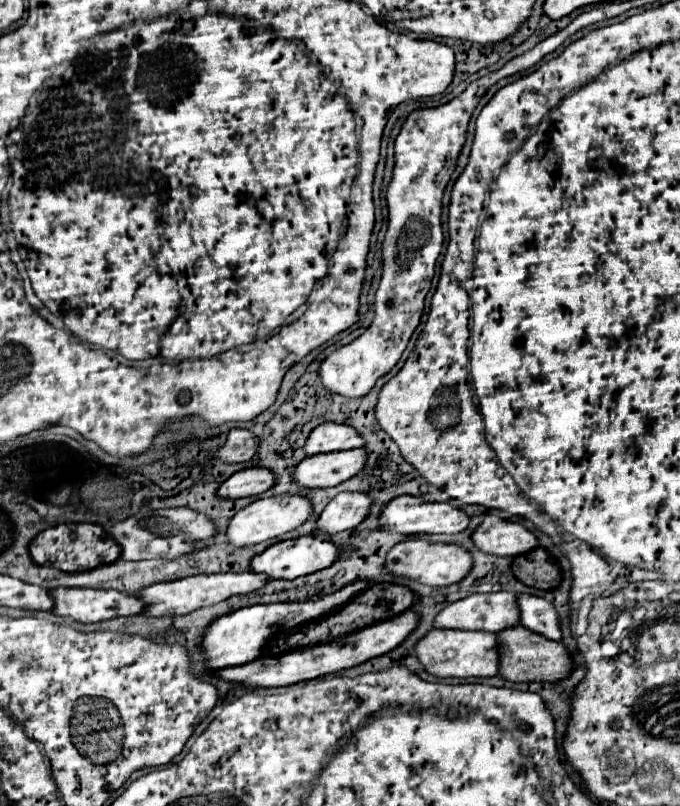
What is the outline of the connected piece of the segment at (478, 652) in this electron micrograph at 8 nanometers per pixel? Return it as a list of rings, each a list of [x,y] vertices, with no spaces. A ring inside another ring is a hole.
[[[430,630],[414,646],[418,662],[428,674],[438,678],[470,678],[470,676],[496,676],[498,674],[498,650],[496,634],[488,632],[464,632],[464,630]]]

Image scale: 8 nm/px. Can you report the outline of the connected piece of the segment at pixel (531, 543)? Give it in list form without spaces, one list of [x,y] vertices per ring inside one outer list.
[[[488,516],[484,522],[474,530],[472,542],[478,550],[494,556],[518,556],[530,552],[538,546],[538,540],[532,532],[528,532],[522,524]]]

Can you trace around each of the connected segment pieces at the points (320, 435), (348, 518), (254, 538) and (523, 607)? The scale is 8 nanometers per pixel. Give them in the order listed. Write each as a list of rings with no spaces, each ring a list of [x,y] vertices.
[[[320,424],[314,428],[304,444],[306,456],[314,456],[320,452],[340,452],[340,450],[352,450],[352,448],[362,448],[364,440],[360,434],[346,424]]]
[[[364,492],[338,494],[336,498],[332,498],[332,502],[328,502],[328,506],[318,516],[316,530],[312,534],[330,538],[338,532],[352,530],[366,518],[370,504],[372,500]]]
[[[280,494],[280,496],[272,496],[272,498],[260,498],[254,500],[252,504],[248,504],[246,508],[238,510],[230,520],[228,520],[228,528],[226,528],[226,538],[232,546],[246,546],[246,544],[258,544],[258,542],[266,542],[270,538],[276,538],[284,532],[290,532],[294,528],[298,528],[312,512],[312,506],[308,502],[308,498],[300,496],[300,494]]]
[[[518,594],[516,596],[518,610],[520,610],[520,624],[536,634],[546,636],[548,640],[560,640],[560,626],[554,606],[540,596]]]

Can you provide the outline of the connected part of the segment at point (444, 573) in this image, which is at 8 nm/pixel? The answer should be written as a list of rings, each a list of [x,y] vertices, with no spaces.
[[[406,540],[398,542],[386,556],[386,570],[398,578],[410,578],[426,586],[448,586],[462,580],[472,568],[470,554],[454,544],[426,542],[426,540]]]

